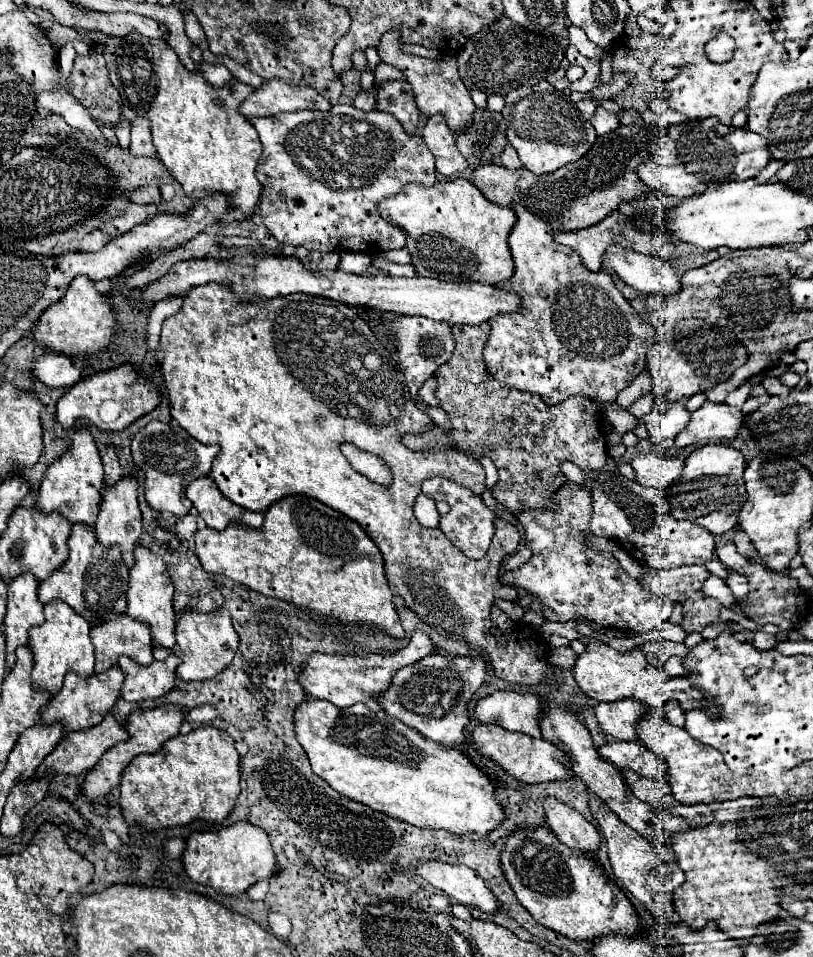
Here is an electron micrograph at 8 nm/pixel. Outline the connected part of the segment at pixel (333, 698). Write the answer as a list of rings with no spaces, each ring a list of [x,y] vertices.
[[[414,632],[412,638],[410,638],[410,644],[404,650],[400,650],[396,654],[390,654],[390,656],[382,656],[382,654],[330,656],[330,654],[314,652],[308,658],[308,662],[306,662],[306,666],[300,674],[300,684],[304,686],[308,696],[328,700],[338,708],[348,708],[356,702],[364,702],[370,710],[380,710],[380,704],[376,702],[376,696],[384,694],[390,688],[392,676],[396,674],[396,670],[418,662],[420,658],[428,656],[430,652],[432,652],[432,642],[422,632]]]

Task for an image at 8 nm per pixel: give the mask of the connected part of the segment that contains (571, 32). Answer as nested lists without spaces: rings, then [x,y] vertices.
[[[570,26],[568,28],[568,42],[570,42],[570,46],[574,46],[576,50],[580,50],[584,56],[588,56],[588,58],[602,58],[602,54],[604,54],[604,50],[600,48],[600,46],[596,46],[596,44],[592,44],[590,40],[588,40],[588,36],[586,36],[586,32],[584,30],[580,30],[580,28],[576,28],[576,26]]]

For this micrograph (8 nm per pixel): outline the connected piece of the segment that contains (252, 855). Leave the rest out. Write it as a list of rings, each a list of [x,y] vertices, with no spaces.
[[[244,820],[216,832],[194,832],[194,836],[190,834],[182,862],[186,874],[194,882],[200,882],[224,894],[242,894],[258,880],[272,876],[276,870],[276,858],[268,834]]]

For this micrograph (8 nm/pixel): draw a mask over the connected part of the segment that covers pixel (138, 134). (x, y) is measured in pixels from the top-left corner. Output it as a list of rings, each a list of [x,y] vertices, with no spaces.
[[[138,118],[134,124],[132,124],[132,144],[130,144],[130,154],[132,156],[156,156],[156,148],[152,144],[152,130],[150,130],[150,124],[148,120],[144,118]]]

